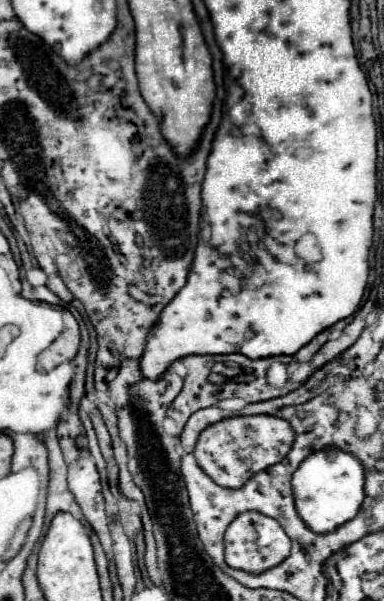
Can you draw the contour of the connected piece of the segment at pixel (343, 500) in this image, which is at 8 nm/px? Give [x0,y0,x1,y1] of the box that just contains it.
[292,448,364,534]

